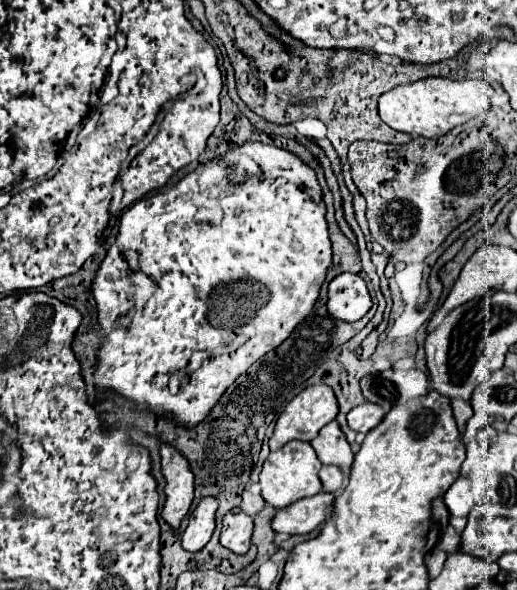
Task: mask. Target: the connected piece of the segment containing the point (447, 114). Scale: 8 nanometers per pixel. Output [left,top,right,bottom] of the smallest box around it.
[379,78,493,138]

